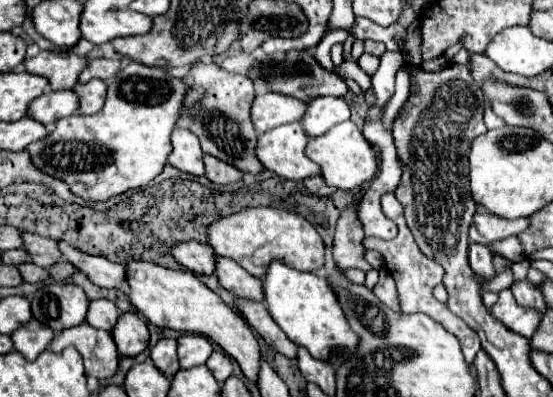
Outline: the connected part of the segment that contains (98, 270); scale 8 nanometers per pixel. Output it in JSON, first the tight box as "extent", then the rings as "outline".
{"extent":[58,243,126,289],"outline":[[[58,243],[60,251],[66,261],[76,265],[80,271],[84,271],[92,283],[104,289],[120,289],[126,283],[126,269],[122,265],[116,265],[104,257],[80,253],[78,249],[70,247],[68,243]]]}

